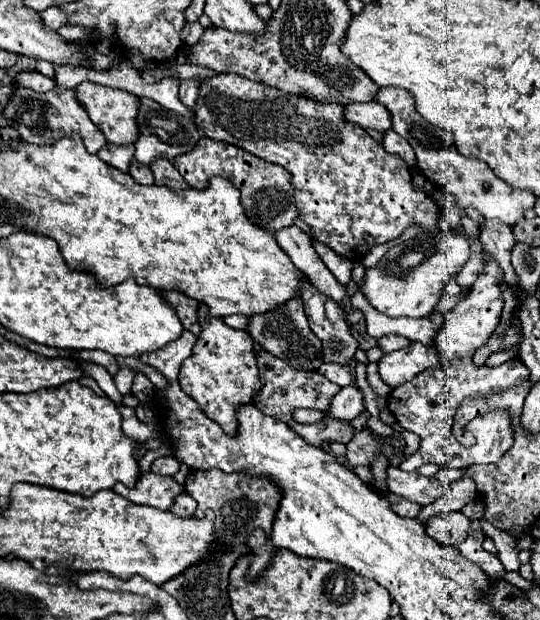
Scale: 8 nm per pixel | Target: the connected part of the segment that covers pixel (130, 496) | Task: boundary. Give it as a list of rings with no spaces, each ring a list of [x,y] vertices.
[[[142,473],[136,481],[136,487],[116,483],[112,489],[132,503],[150,505],[154,509],[168,509],[174,497],[184,491],[184,487],[178,485],[172,477],[162,477],[156,473]]]

